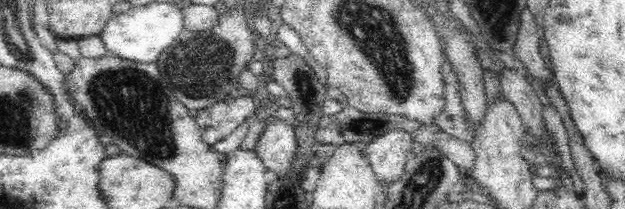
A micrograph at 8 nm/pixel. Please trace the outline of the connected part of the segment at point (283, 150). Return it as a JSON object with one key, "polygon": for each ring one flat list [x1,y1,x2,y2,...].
{"polygon":[[267,117,262,121,264,131,258,135,254,145,256,154,264,167,276,175,284,175,290,168,292,155,296,151,295,131,290,120]]}

